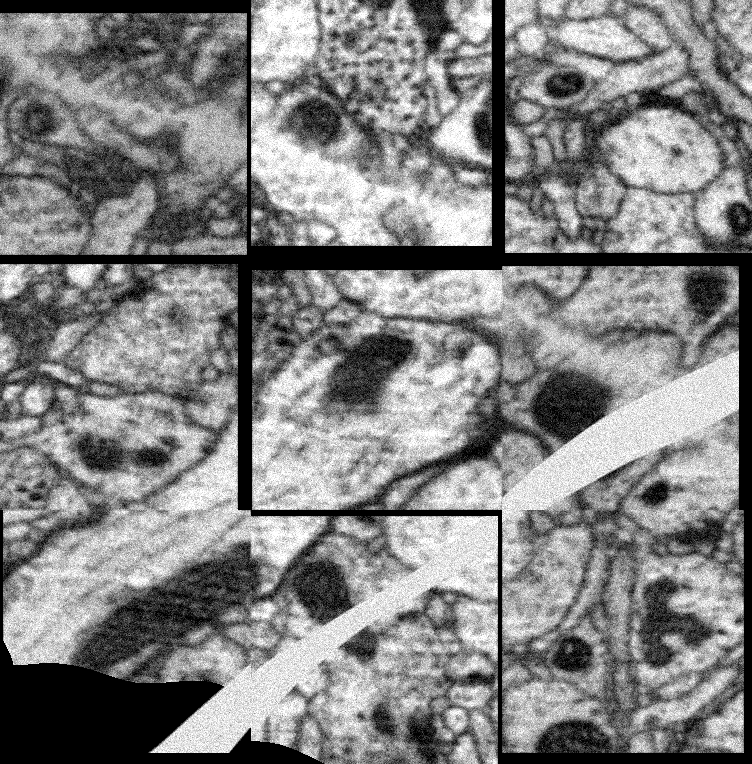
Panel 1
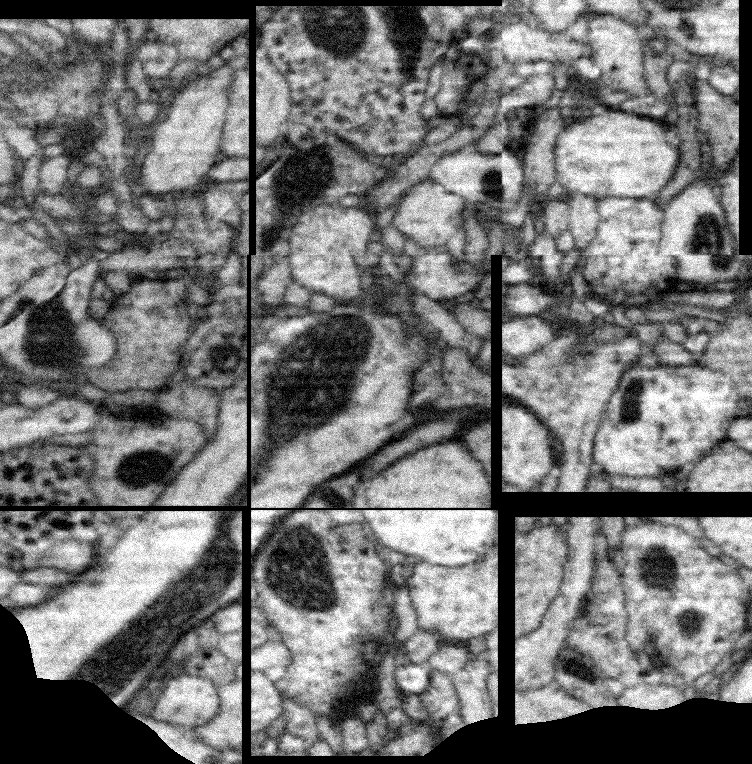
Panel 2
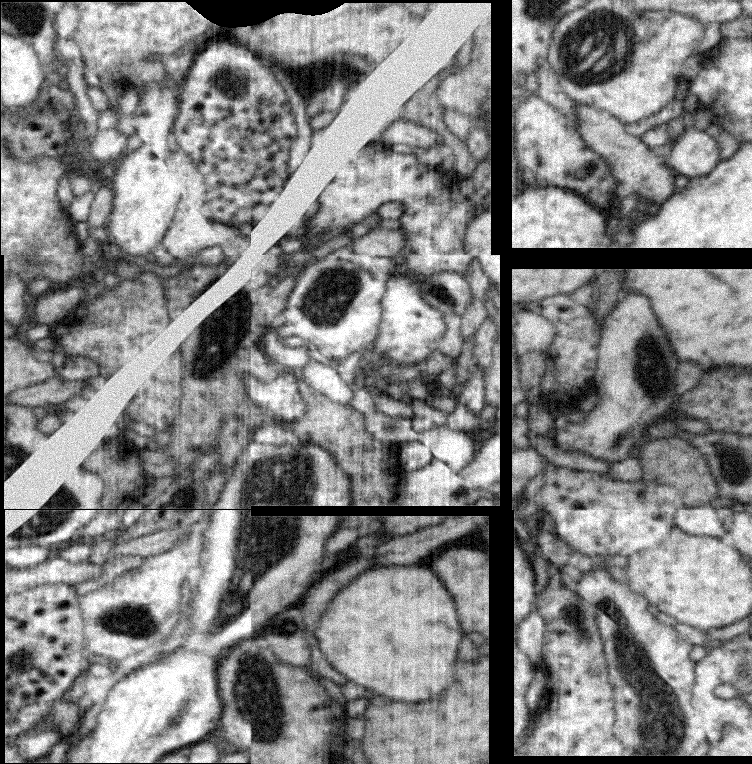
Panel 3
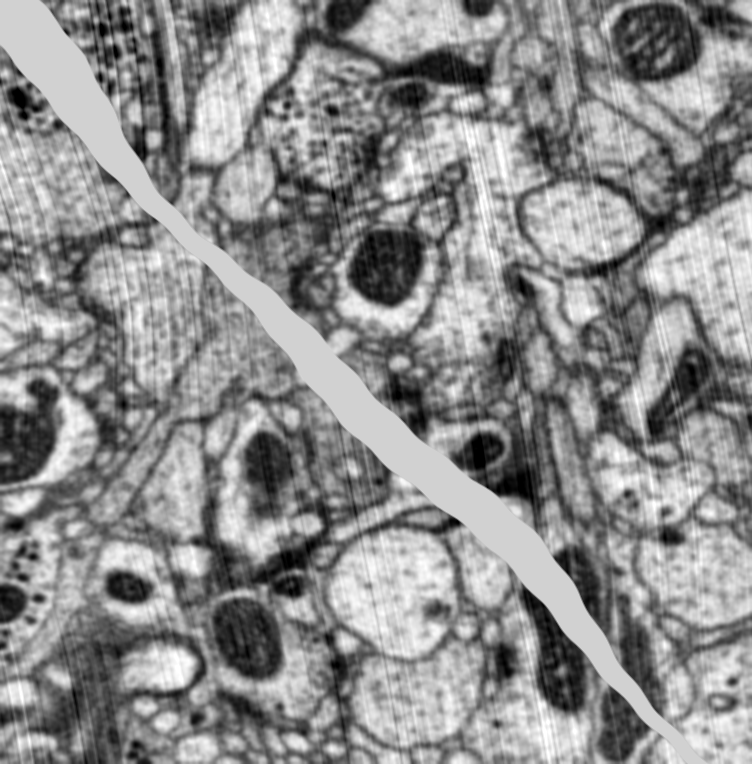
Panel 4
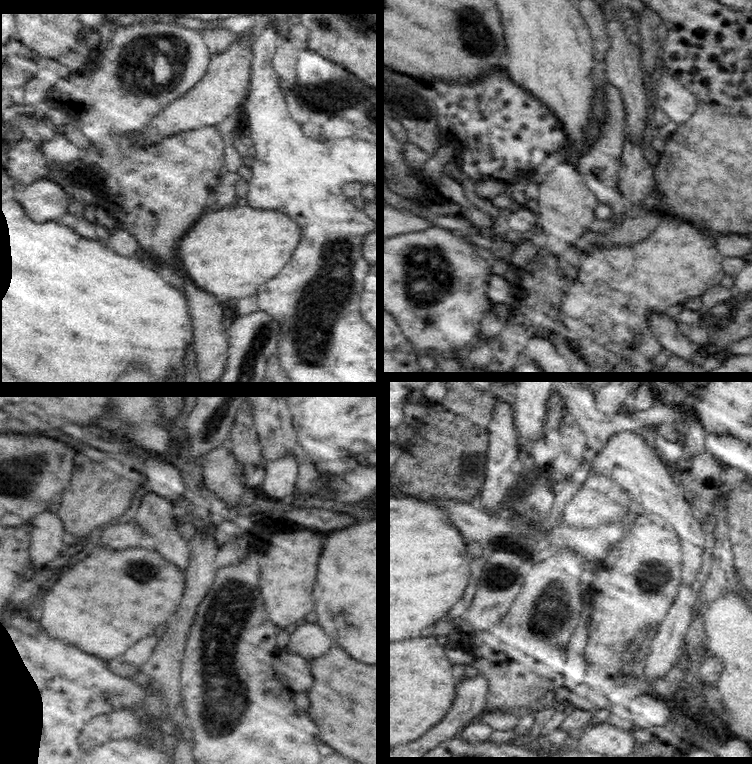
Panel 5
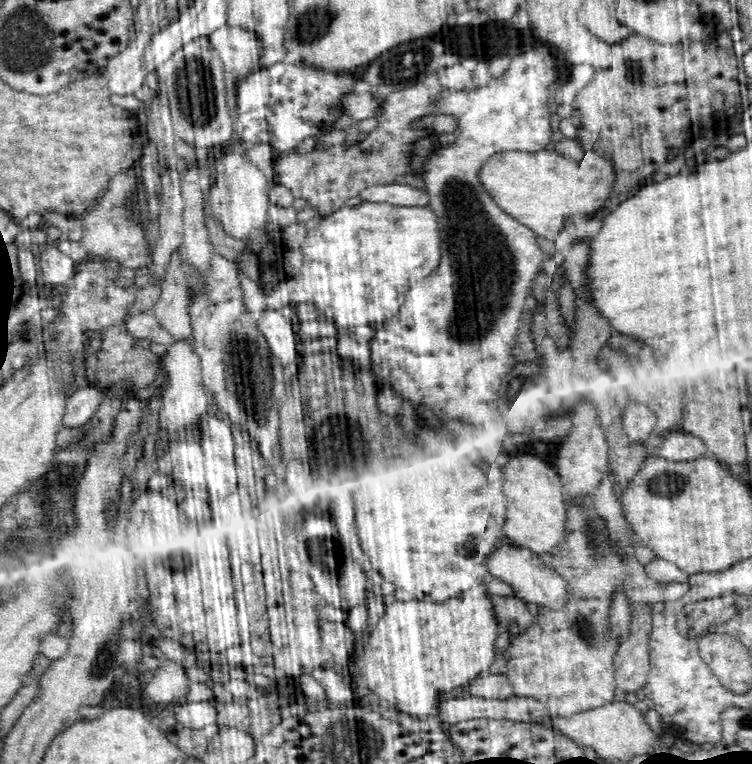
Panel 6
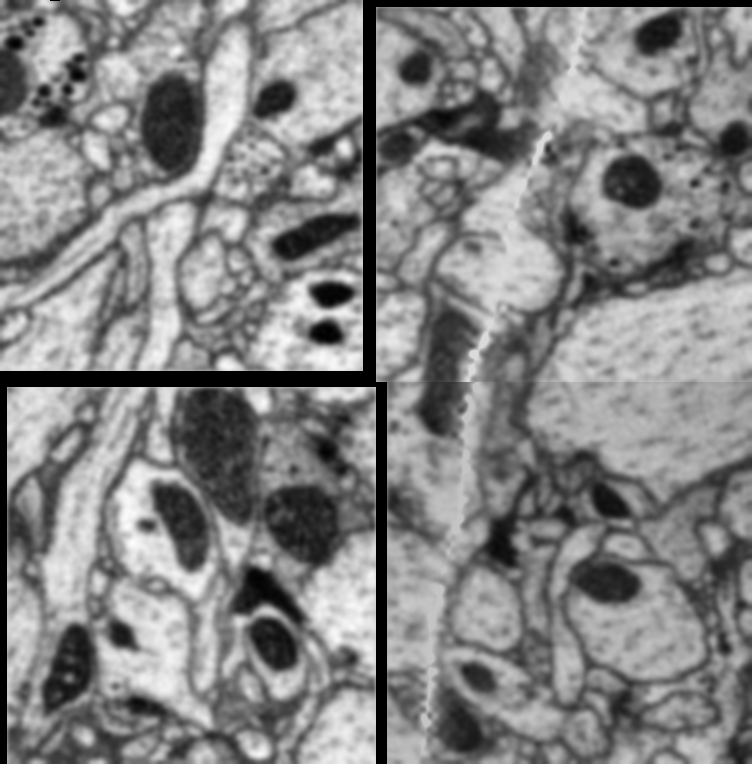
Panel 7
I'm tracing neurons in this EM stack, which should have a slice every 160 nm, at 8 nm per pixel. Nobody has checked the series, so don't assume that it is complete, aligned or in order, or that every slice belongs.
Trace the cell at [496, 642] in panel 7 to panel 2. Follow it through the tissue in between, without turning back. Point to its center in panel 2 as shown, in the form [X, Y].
[524, 447]

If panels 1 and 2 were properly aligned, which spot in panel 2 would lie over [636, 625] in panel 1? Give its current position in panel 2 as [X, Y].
[626, 620]

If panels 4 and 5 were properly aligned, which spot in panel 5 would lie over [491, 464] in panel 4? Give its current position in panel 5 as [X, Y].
[314, 495]

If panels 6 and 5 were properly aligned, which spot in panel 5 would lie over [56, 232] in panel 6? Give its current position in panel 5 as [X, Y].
[747, 262]

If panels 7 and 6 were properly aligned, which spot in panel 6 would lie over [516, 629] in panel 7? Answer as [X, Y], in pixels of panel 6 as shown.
[567, 532]

